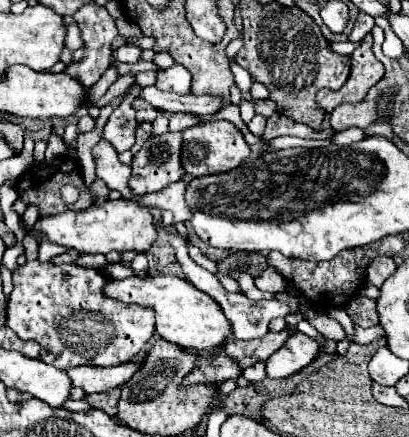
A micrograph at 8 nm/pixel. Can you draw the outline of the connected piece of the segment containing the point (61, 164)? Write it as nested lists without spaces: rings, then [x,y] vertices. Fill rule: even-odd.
[[[61,156],[57,158],[57,162],[53,166],[33,166],[31,170],[27,170],[23,174],[23,178],[17,182],[17,192],[19,192],[19,198],[27,204],[35,204],[39,206],[39,216],[49,216],[49,214],[59,214],[59,212],[65,212],[65,210],[85,210],[93,204],[93,198],[91,194],[87,192],[87,186],[83,182],[83,176],[81,176],[81,166],[77,160],[69,158],[69,156]],[[65,184],[71,184],[79,190],[79,198],[77,202],[73,204],[67,204],[63,198],[61,198],[61,188]]]

